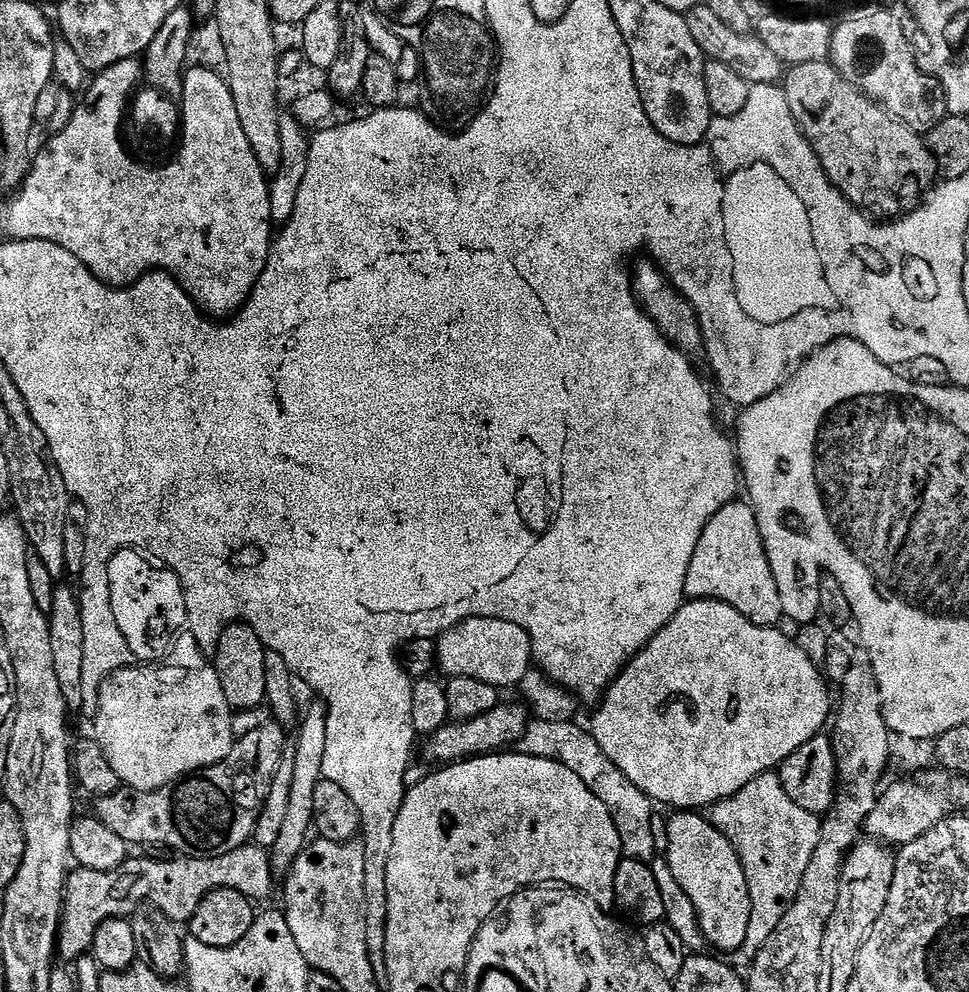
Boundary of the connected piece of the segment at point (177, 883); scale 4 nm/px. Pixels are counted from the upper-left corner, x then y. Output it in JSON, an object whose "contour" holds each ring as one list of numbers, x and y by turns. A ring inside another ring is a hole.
{"contour":[[245,846,221,856,200,854,195,858,172,859,176,860,135,860,135,858,129,858,122,866,109,872,86,870,81,867,69,871,68,882,64,886,64,912,60,916,59,959,75,962,81,956,89,955,92,950,95,931,98,930,100,923,116,917,131,917,132,913,145,902,150,902,153,908,162,909,171,920,188,922,191,921,194,910,198,910,202,898,206,898,206,894,219,888,238,890,238,894,248,897,253,902,266,899,272,892,274,873,271,858,265,849,257,846]]}

